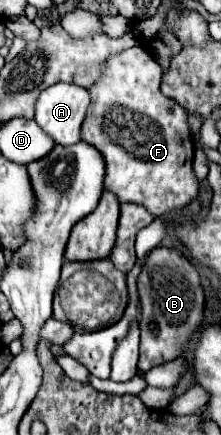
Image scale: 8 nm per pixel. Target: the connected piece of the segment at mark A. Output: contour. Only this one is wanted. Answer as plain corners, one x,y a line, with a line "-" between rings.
56,83
44,89
36,101
34,121
58,145
74,145
80,141
80,125
90,103
84,87

